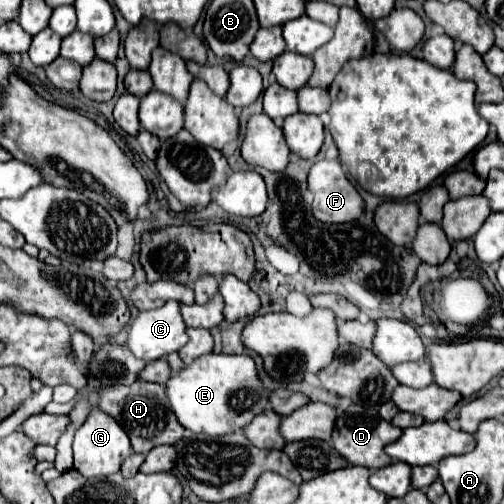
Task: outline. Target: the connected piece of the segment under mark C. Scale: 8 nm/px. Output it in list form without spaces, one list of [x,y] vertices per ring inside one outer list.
[[[167,301],[161,309],[139,311],[131,319],[127,347],[135,357],[155,361],[179,351],[189,341],[185,329],[179,303]]]

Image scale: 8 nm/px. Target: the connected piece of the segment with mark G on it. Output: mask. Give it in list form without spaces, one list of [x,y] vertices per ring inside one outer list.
[[[93,405],[85,423],[75,431],[73,439],[73,467],[85,477],[107,477],[117,473],[123,461],[131,455],[131,443],[121,425],[107,413],[103,413],[97,405]]]

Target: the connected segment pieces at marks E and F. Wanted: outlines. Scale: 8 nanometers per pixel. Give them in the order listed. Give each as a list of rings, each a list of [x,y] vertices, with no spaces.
[[[203,355],[167,381],[167,395],[179,423],[185,429],[207,435],[235,433],[249,425],[255,415],[271,407],[269,395],[259,381],[255,361],[249,355]]]
[[[337,159],[317,161],[309,171],[307,185],[309,185],[309,191],[313,191],[313,195],[315,195],[311,209],[313,209],[313,217],[317,217],[317,221],[325,221],[327,225],[341,225],[341,223],[349,223],[349,221],[355,221],[357,217],[361,217],[365,203],[363,203],[361,195],[357,193],[357,189],[351,185],[351,181],[345,177],[341,163]]]

